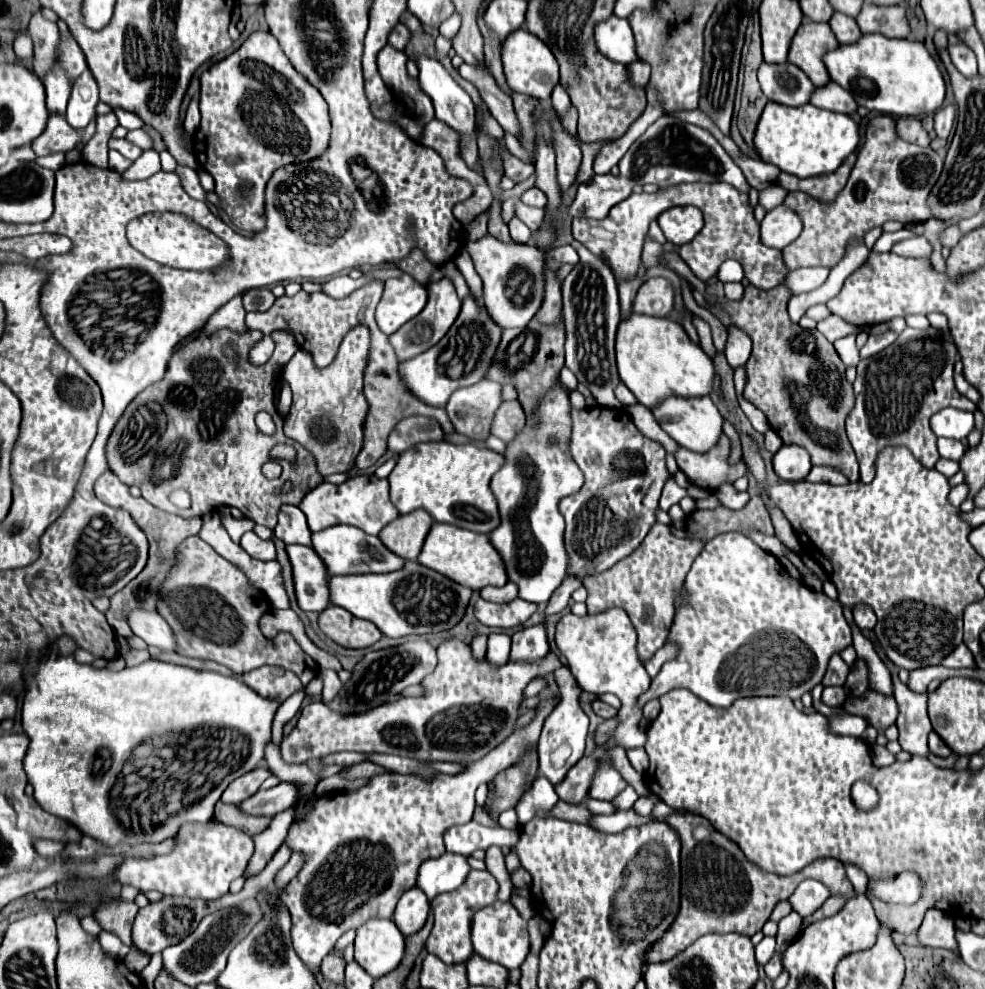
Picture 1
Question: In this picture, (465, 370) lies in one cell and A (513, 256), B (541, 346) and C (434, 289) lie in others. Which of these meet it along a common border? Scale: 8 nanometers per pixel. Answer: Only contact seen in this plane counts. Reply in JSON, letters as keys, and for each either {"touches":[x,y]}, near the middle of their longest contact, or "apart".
{"A":{"touches":[491,318]},"B":{"touches":[494,355]},"C":{"touches":[440,339]}}

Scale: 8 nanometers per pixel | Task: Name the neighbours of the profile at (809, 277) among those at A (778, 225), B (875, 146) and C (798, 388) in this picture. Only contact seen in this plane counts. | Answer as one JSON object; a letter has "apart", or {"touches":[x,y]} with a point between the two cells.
{"A":"apart","B":{"touches":[811,266]},"C":{"touches":[789,287]}}

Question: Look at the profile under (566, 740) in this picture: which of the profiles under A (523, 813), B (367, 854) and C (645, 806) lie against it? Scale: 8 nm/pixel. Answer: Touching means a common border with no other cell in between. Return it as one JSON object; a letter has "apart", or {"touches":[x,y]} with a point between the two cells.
{"A":{"touches":[548,780]},"B":{"touches":[550,712]},"C":"apart"}

